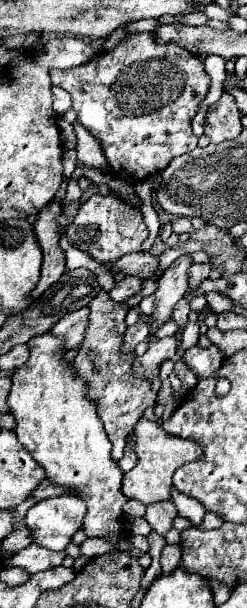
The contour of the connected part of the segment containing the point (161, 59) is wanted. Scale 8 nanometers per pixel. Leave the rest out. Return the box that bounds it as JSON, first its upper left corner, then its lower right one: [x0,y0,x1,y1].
[51,33,209,185]

